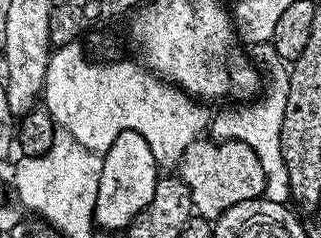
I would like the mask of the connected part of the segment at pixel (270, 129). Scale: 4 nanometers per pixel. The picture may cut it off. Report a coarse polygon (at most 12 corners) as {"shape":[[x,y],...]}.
{"shape":[[273,43],[255,44],[266,94],[212,118],[266,172],[265,199],[290,200],[280,147],[290,73]]}

